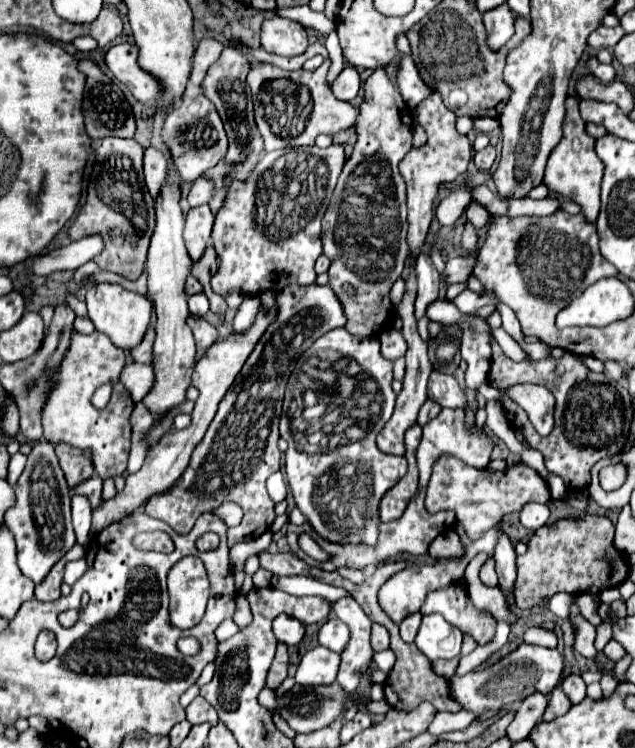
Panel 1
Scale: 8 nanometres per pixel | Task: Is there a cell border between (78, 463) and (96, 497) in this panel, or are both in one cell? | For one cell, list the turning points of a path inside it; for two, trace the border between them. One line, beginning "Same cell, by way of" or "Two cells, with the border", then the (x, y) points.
Two cells, with the border (72, 489), (78, 483), (84, 482), (86, 479), (91, 478), (91, 476), (95, 474)

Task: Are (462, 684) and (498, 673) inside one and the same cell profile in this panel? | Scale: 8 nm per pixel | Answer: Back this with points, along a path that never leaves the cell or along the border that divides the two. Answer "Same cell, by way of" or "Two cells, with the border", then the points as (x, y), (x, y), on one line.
Same cell, by way of (480, 680)

